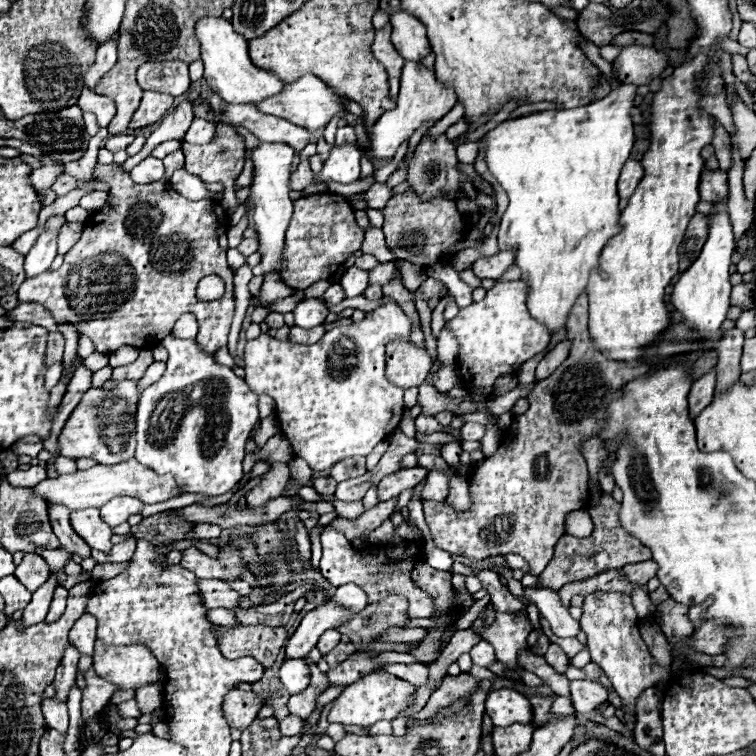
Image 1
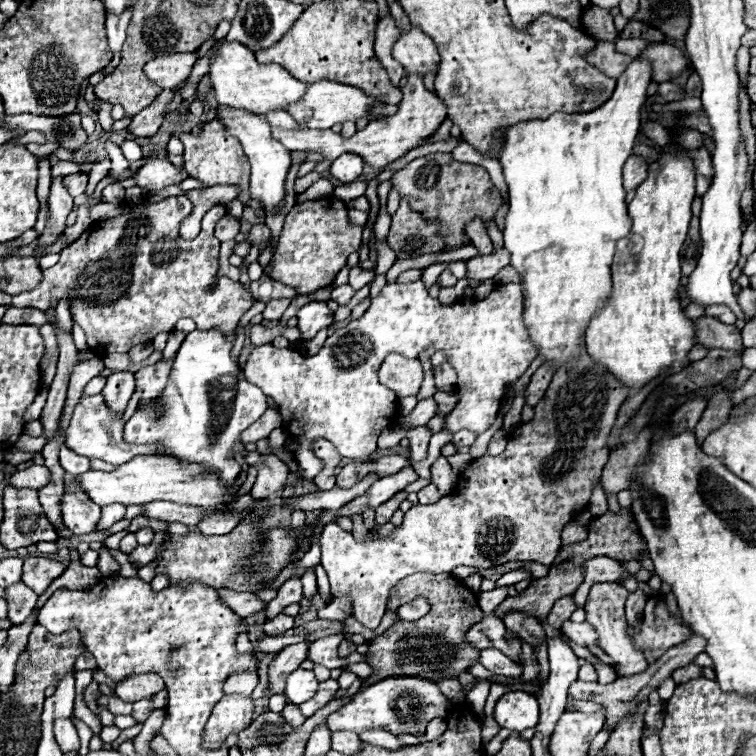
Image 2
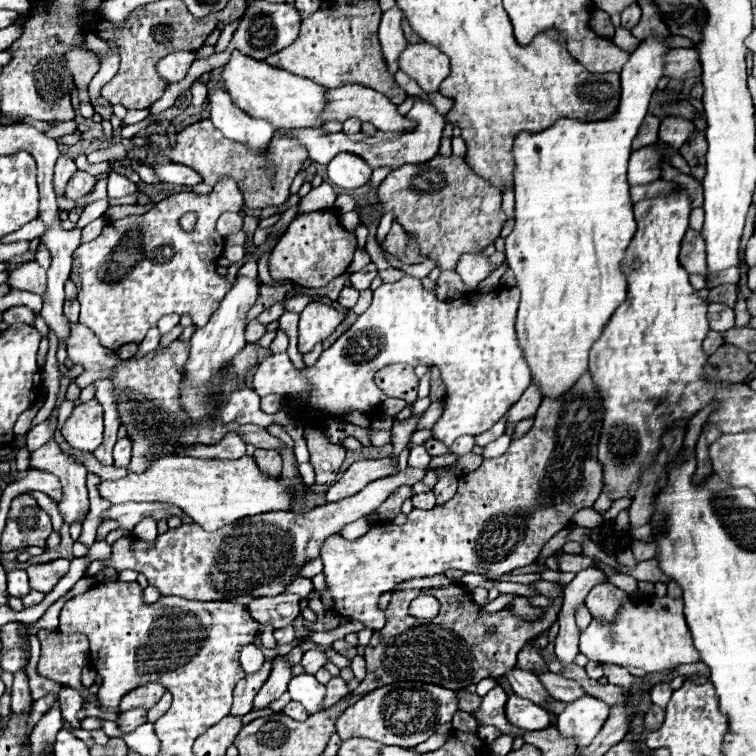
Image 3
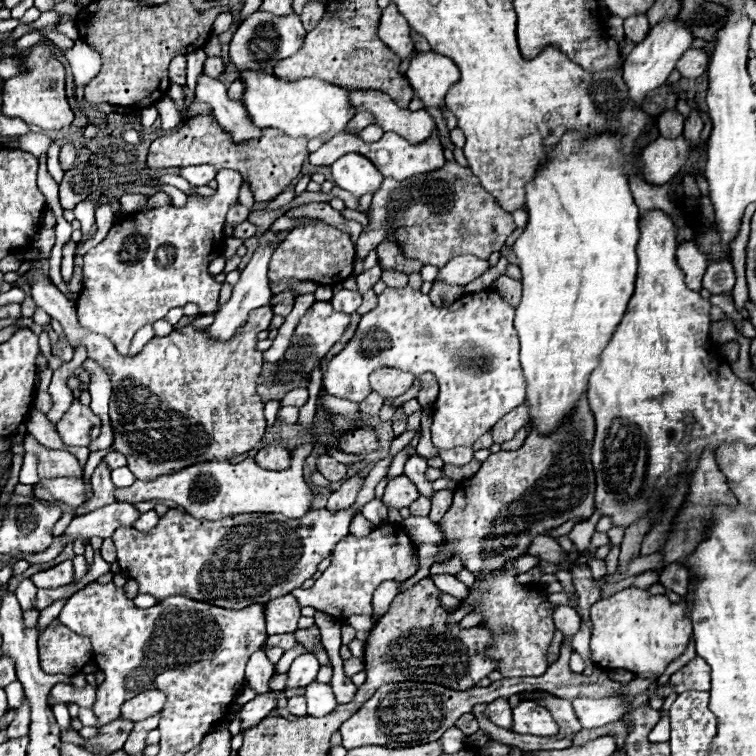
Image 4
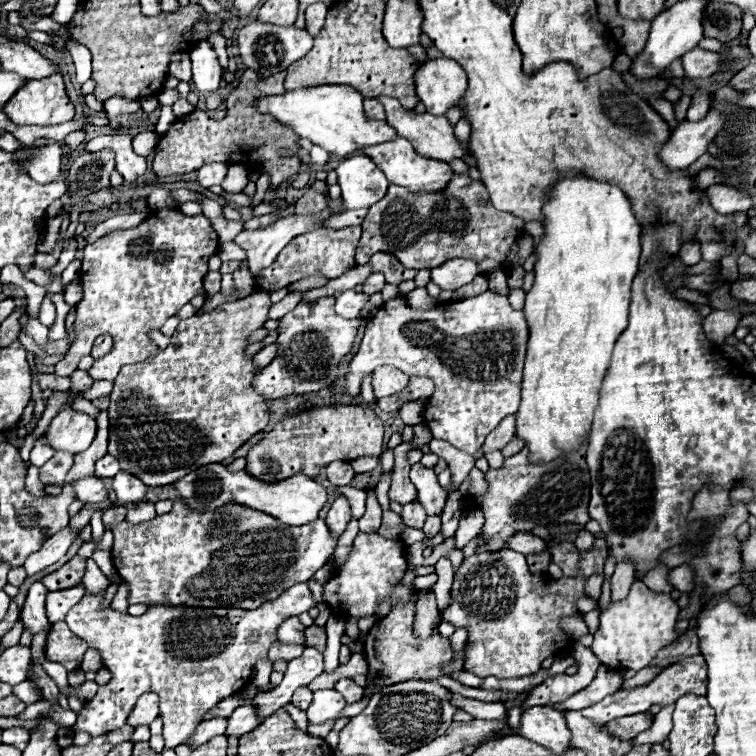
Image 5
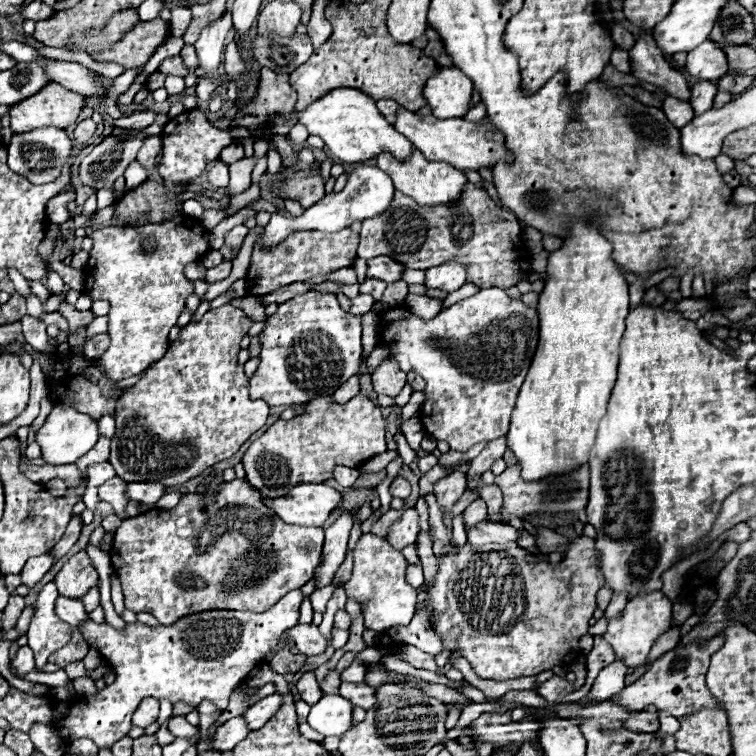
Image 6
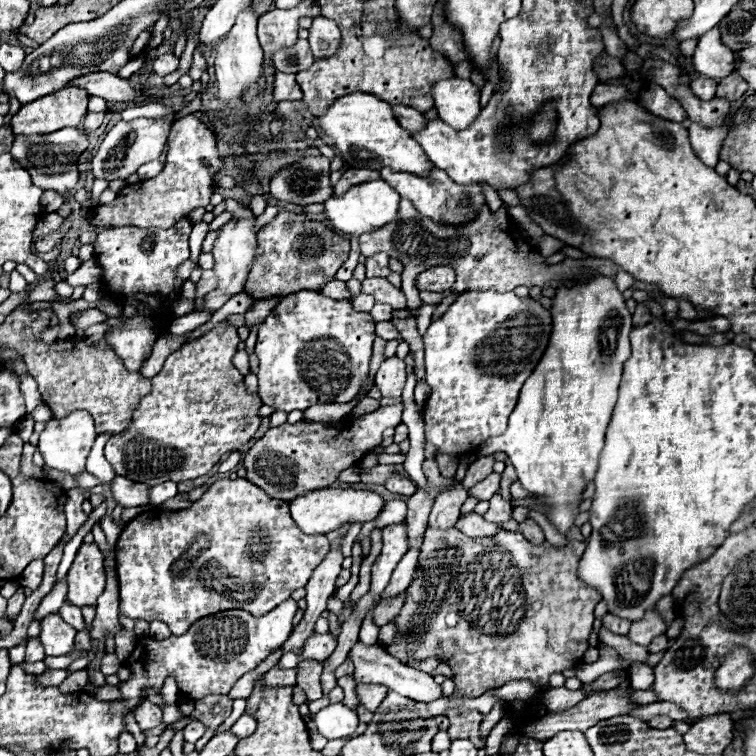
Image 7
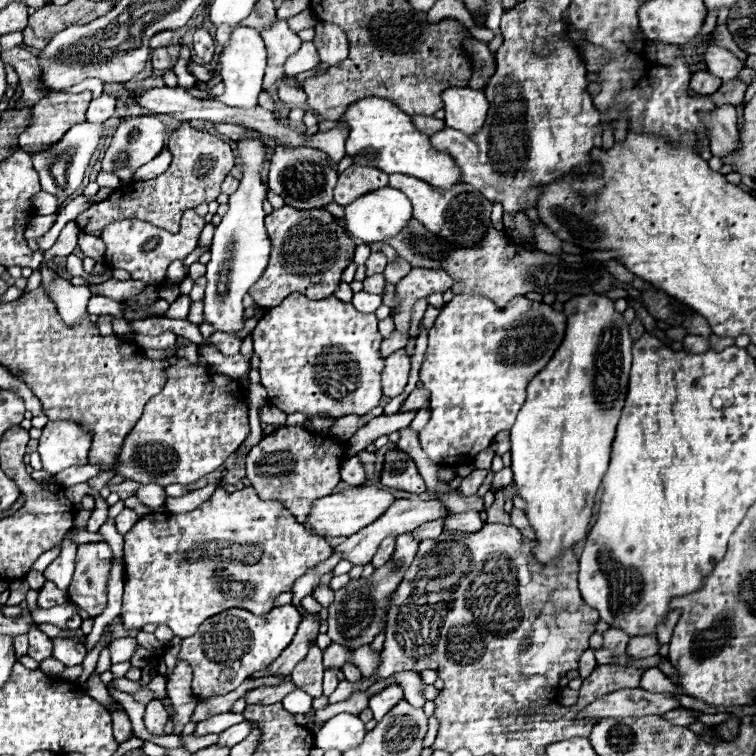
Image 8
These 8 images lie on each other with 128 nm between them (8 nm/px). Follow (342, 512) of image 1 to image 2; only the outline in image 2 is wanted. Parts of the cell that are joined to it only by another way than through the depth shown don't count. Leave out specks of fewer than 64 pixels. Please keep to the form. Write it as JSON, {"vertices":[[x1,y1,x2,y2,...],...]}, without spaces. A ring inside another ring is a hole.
{"vertices":[[355,514,351,516,351,520,353,522,353,529,351,532,353,537,357,540,364,538,369,531,364,525,362,514]]}

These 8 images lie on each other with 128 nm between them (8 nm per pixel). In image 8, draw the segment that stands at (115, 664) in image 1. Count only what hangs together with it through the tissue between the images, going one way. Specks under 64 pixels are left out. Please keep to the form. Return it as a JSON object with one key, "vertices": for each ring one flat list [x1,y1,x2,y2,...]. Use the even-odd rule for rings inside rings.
{"vertices":[[160,700,148,702,148,704,146,704,146,712,144,712,144,724,146,724,146,728,148,728,152,734,162,736,162,734,164,734,162,728,164,728,166,722,168,722,168,714,166,714,162,702,160,702]]}

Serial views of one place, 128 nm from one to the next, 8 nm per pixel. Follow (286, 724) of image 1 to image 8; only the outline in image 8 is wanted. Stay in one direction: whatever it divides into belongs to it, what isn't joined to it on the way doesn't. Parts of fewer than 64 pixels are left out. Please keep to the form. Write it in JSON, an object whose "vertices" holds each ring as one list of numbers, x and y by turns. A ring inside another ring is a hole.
{"vertices":[[314,644,310,646,308,656,296,664,290,678,300,690,308,692,312,698,318,698,322,696,322,674,324,674,322,654,320,654,320,648]]}

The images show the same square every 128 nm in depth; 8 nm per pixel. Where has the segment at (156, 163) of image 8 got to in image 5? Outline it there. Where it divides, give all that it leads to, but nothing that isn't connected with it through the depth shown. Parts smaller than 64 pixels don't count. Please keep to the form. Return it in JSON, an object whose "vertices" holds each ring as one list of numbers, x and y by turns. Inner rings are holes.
{"vertices":[[140,132,140,134,132,140,134,152,140,154,140,156,150,156,150,152,154,150,158,138,160,138,160,134,156,134,156,132]]}

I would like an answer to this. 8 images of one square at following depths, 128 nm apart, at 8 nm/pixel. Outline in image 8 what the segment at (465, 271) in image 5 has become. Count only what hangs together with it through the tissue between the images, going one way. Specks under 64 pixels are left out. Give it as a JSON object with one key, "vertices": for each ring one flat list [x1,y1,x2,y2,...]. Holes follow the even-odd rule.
{"vertices":[[412,268,398,284,396,296,400,300,398,308,392,312,396,330,406,334,410,326,410,310,416,298,428,298,434,292,446,292,452,286,452,278,444,270]]}

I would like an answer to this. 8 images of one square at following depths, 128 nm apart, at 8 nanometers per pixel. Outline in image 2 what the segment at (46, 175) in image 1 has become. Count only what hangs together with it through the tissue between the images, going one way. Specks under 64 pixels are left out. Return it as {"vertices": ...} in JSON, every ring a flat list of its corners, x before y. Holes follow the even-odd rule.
{"vertices":[[59,161,56,164,52,164,52,180,61,175,65,176,79,172,80,165,72,161]]}

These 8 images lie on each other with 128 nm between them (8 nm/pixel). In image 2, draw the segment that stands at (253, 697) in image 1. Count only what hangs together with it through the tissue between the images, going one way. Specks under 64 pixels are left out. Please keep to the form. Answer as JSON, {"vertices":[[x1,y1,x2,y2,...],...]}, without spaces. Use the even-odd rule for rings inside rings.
{"vertices":[[226,694,216,706,212,716,208,718,204,740,210,744,206,748,218,748,218,744,226,740,228,734,238,734,250,726,254,714,254,700,240,694]]}

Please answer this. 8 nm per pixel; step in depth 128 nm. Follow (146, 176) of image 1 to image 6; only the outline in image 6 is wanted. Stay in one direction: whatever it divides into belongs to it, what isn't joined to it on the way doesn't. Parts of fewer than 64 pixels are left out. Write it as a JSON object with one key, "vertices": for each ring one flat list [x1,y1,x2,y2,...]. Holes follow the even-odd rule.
{"vertices":[[216,160,212,168,208,170,208,182,214,188,226,188,228,186,228,164,222,160]]}

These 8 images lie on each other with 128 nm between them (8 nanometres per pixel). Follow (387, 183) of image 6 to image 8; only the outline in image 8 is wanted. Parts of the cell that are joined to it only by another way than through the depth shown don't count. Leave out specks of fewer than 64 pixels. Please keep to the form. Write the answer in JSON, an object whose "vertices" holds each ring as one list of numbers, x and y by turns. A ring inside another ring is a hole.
{"vertices":[[390,186,362,194,344,206,344,228,352,238,360,238,362,242,378,242,380,238,398,234,408,224,408,218,412,218,412,204,400,190]]}

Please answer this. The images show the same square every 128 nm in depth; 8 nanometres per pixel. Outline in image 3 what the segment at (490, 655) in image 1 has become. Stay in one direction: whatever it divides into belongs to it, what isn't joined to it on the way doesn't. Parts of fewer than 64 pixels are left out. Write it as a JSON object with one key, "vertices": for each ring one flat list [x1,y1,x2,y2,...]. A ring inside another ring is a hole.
{"vertices":[[510,668,504,676,508,676,508,682,516,694,520,694,536,704,544,704,548,692,540,686,540,680,536,678,536,674,520,670,520,668]]}

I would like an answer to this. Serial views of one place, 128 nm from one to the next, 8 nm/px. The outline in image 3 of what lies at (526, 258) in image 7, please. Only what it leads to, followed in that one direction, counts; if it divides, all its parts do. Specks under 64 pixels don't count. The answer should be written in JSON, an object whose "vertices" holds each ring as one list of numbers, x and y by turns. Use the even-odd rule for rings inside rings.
{"vertices":[[436,154,430,162,400,166,398,170,390,172,386,180,378,186,378,200,384,212,392,210,394,220,400,222,404,230,414,234,416,242,420,242,422,254,436,260,440,270,454,270,462,254,478,254,482,252,484,246,494,244,494,240,498,238,506,222,506,214,500,208,500,202,502,202,500,190,494,188,482,176,474,174,472,168,464,162,464,158,458,158,458,156,448,158,448,156]]}

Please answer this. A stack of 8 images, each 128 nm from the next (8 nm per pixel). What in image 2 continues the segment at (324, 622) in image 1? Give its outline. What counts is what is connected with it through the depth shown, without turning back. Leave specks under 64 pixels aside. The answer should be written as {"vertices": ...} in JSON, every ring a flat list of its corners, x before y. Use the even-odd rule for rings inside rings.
{"vertices":[[304,640,298,644,290,644,286,646,280,654,274,656,268,674,270,674,270,690,272,694,282,694,284,692,284,678,288,678,288,670,300,666,306,656,308,656,308,646,312,644,312,640]]}

